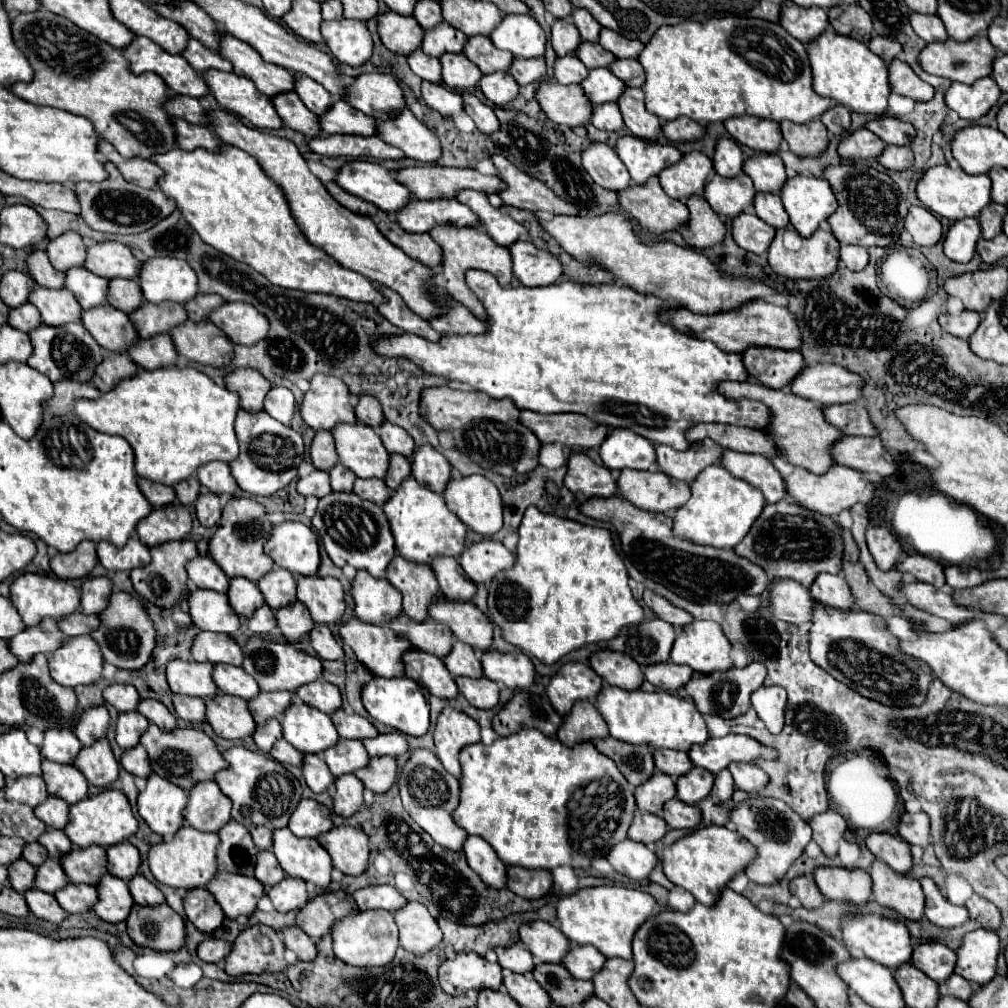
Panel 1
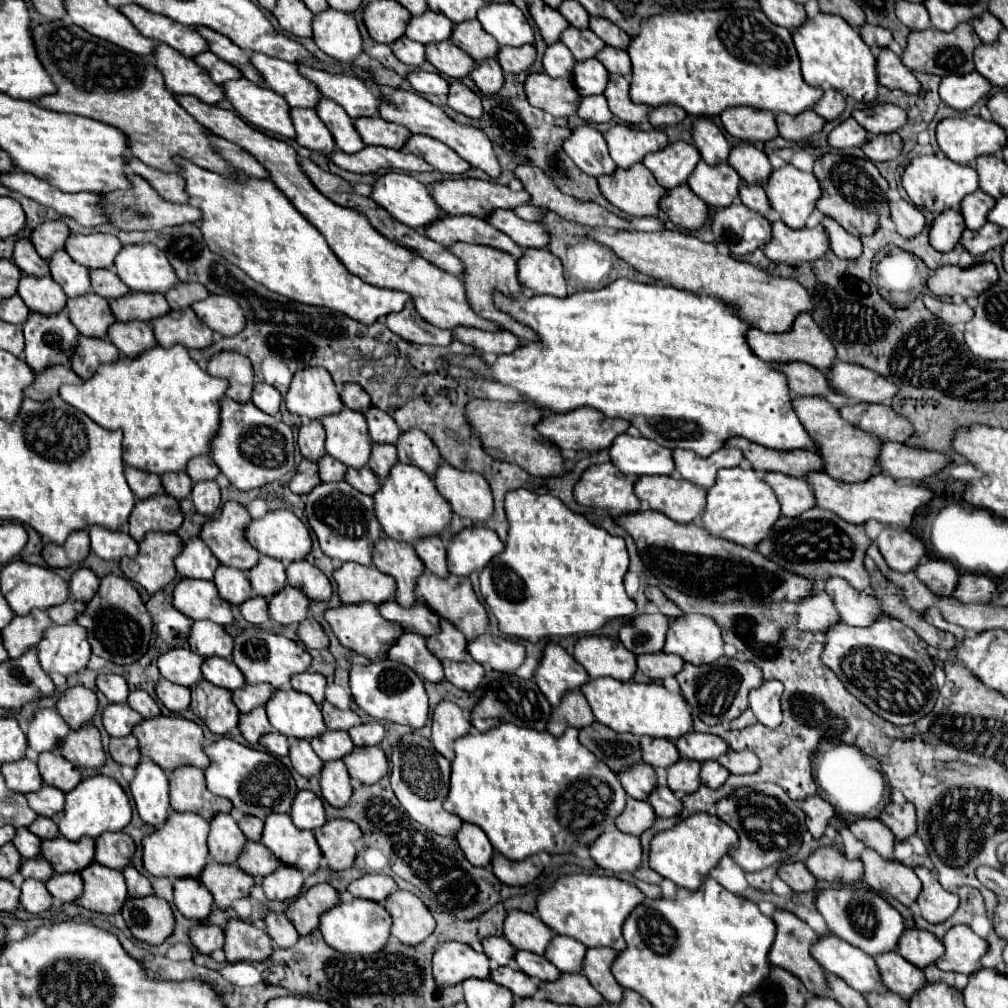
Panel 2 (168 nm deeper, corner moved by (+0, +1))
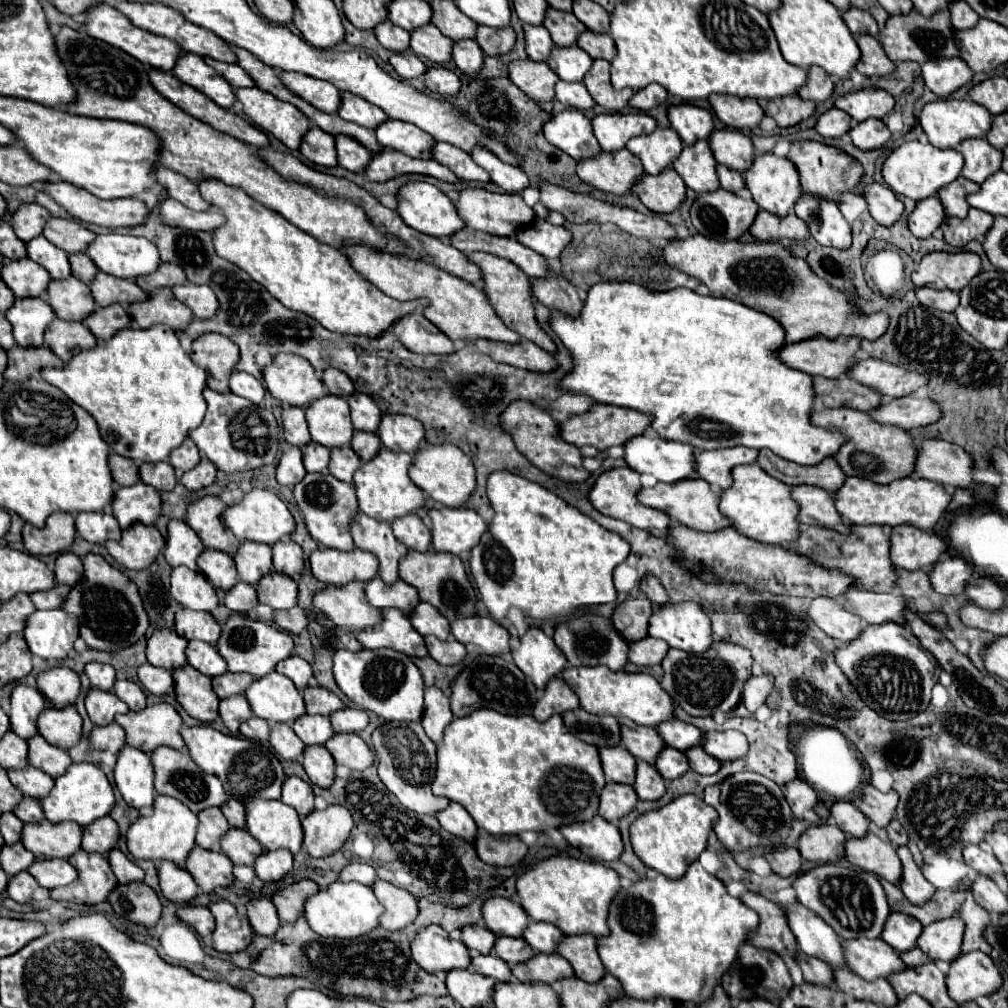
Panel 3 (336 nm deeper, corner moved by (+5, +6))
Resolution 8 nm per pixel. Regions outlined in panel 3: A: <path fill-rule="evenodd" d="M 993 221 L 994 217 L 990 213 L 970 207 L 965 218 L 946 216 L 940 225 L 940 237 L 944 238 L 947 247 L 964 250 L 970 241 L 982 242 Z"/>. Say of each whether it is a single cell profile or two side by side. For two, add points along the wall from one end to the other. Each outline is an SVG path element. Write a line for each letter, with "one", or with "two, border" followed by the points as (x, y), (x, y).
A: one

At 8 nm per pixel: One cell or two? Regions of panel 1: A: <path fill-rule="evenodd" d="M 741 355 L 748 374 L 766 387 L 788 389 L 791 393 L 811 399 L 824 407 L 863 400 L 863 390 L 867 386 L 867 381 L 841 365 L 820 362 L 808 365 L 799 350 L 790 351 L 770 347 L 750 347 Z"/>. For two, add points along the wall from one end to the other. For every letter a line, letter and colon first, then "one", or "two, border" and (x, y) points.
A: two, border (808, 365), (790, 382), (788, 388)

